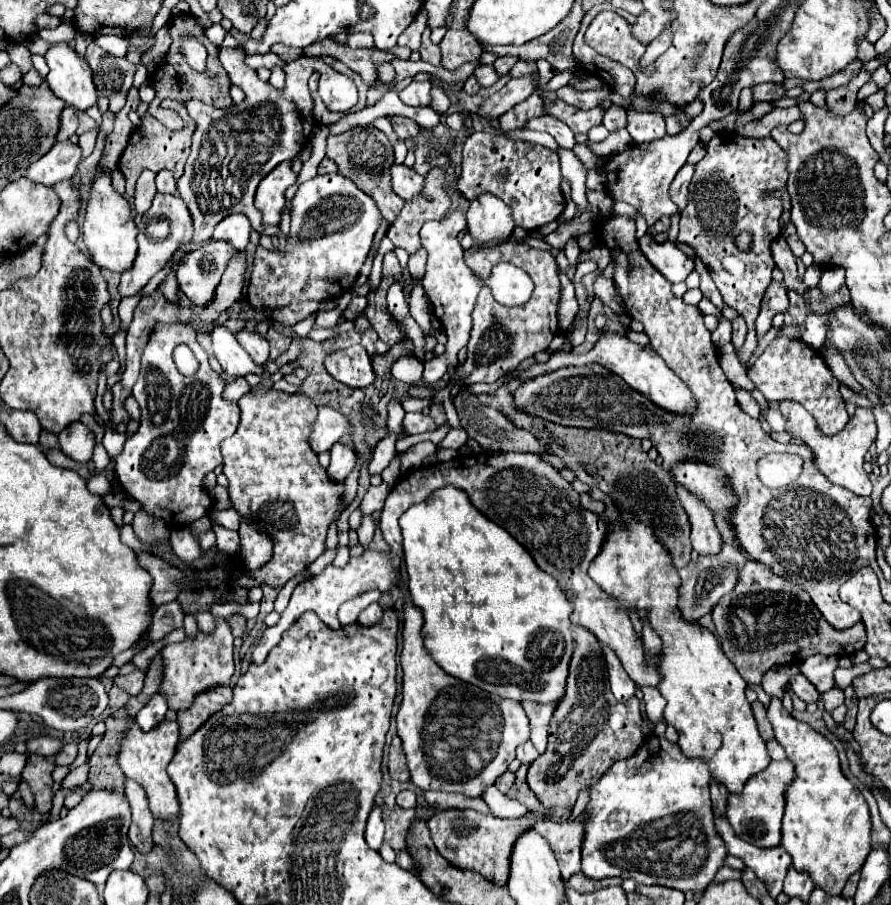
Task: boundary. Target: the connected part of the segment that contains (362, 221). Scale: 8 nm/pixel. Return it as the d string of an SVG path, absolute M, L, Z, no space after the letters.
M317 175L299 185L291 199L291 231L285 251L267 251L261 245L255 249L247 287L249 305L269 321L271 311L285 305L339 299L355 285L379 223L375 201L343 175Z

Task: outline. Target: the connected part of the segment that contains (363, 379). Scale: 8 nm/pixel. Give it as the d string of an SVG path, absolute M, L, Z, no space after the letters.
M353 345L349 349L327 355L325 369L337 381L349 387L367 387L375 381L375 373L371 369L371 357L367 355L363 345Z

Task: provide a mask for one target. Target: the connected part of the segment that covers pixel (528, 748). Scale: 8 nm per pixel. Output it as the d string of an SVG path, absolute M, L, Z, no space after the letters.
M527 741L527 743L523 743L523 745L517 747L517 759L519 759L521 763L533 763L535 757L539 757L539 753L537 753L537 749L533 747L531 741Z

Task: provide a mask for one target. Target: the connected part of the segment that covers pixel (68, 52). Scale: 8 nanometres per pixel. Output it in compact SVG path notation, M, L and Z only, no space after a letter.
M51 43L49 51L45 53L45 61L49 65L49 75L45 79L57 97L79 111L85 111L97 103L91 67L85 59L79 59L69 43Z

